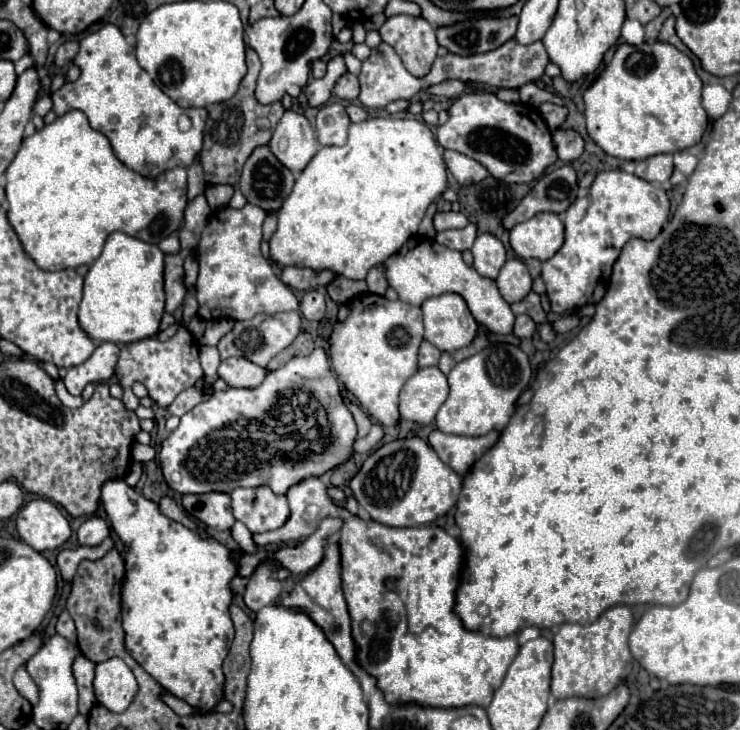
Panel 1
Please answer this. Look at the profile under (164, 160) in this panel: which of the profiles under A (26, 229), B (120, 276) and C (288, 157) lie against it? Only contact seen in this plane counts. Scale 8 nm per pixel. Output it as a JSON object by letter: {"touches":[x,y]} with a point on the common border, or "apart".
{"A":{"touches":[113,151]},"B":"apart","C":"apart"}

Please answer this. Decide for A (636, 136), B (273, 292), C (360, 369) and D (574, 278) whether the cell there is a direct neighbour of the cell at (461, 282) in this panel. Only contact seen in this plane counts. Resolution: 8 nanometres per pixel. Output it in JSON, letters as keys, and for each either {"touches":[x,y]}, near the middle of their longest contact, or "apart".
{"A":"apart","B":"apart","C":{"touches":[409,303]},"D":"apart"}

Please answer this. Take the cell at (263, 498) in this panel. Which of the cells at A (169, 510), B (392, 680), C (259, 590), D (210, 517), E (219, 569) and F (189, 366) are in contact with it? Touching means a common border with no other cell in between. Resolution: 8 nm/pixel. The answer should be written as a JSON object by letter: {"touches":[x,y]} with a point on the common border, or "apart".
{"A":"apart","B":{"touches":[283,524]},"C":"apart","D":{"touches":[231,508]},"E":"apart","F":"apart"}

